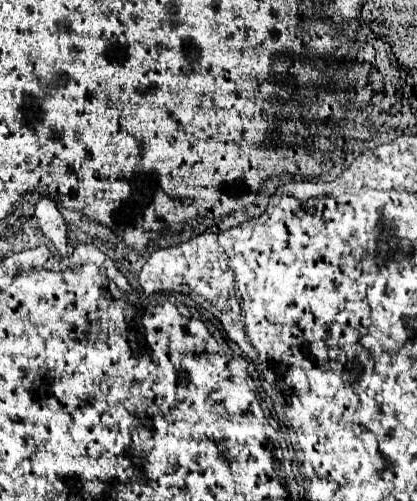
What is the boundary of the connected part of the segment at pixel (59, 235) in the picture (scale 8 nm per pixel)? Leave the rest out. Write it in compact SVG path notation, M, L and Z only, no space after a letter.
M41 200L37 204L35 216L39 220L39 226L43 230L43 234L53 242L55 250L61 256L66 256L69 251L68 247L68 228L67 224L61 216L61 212L57 207L57 203L53 200Z

